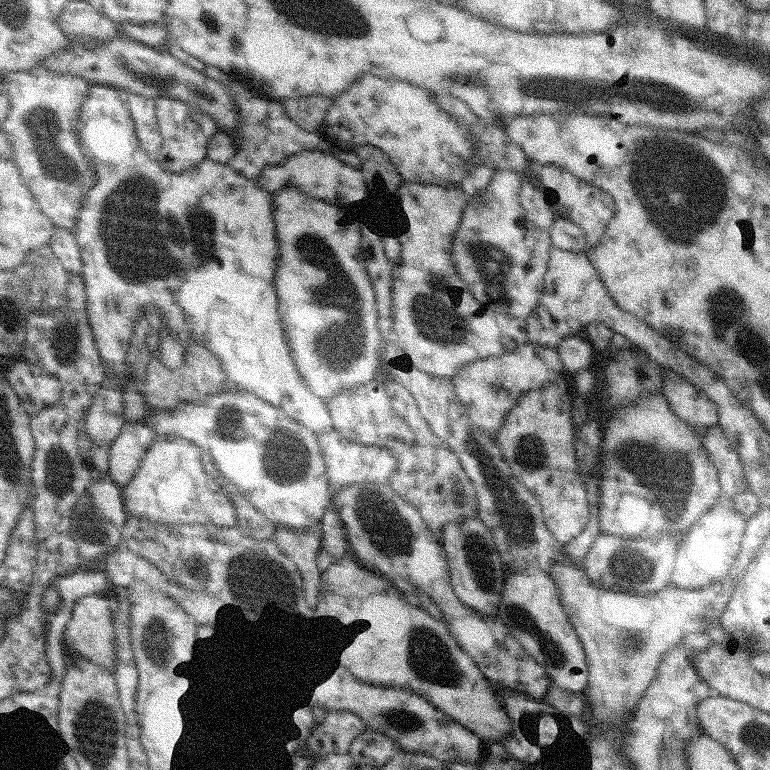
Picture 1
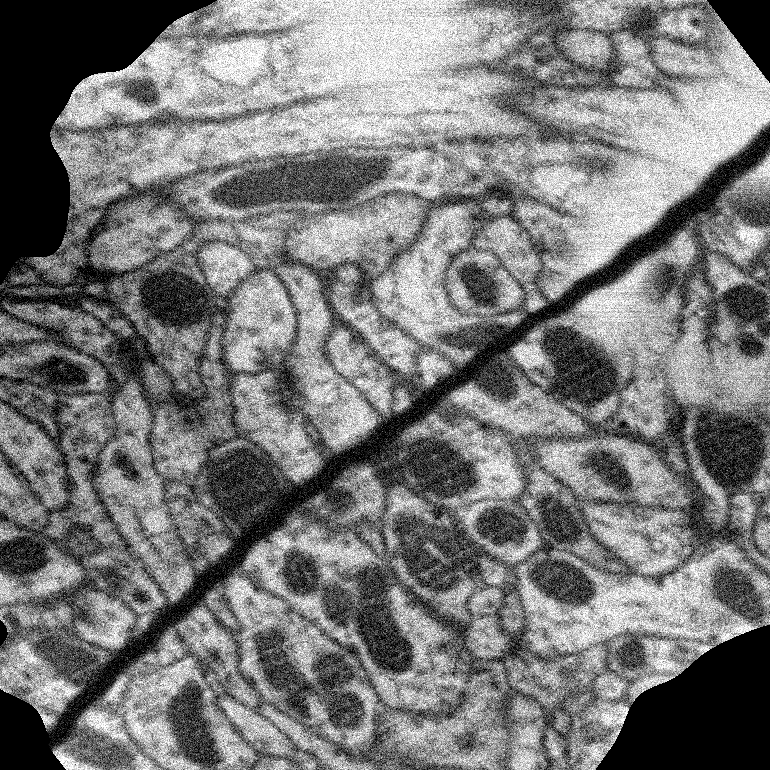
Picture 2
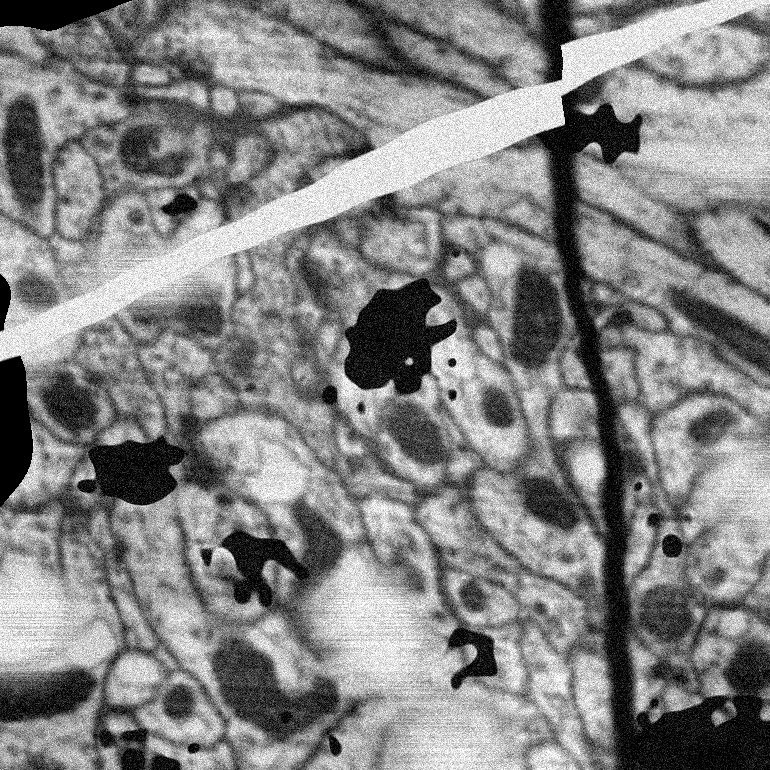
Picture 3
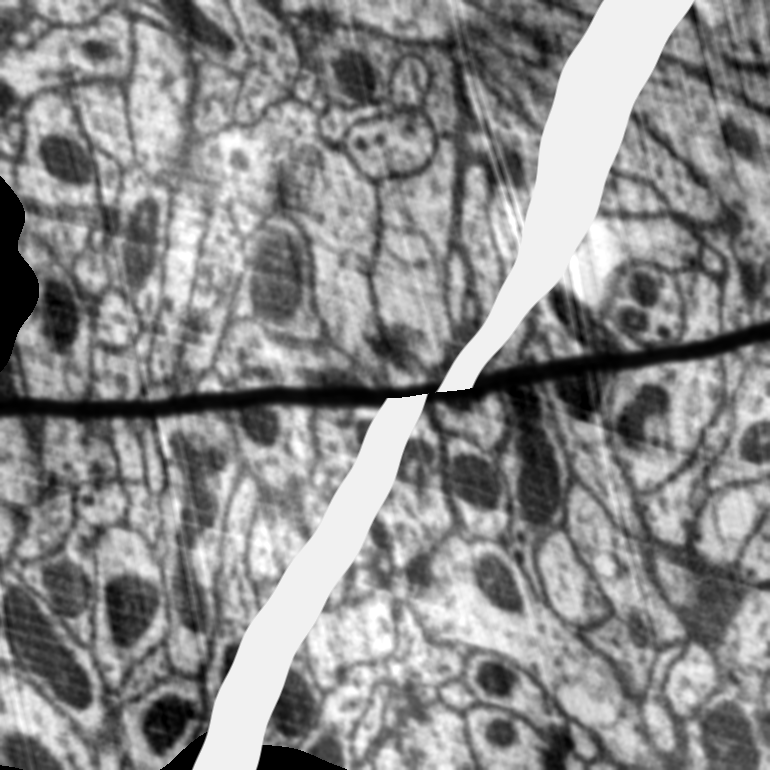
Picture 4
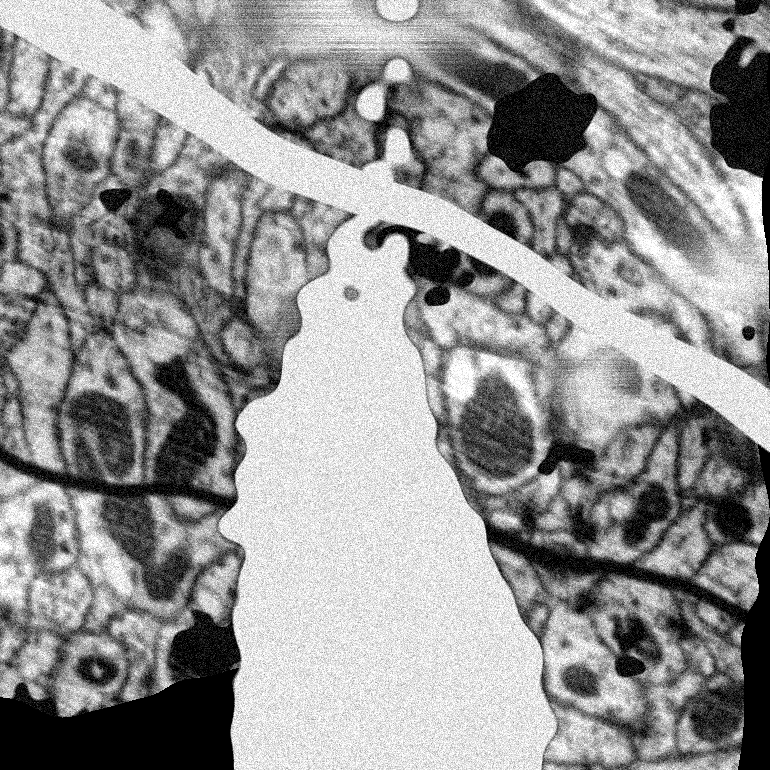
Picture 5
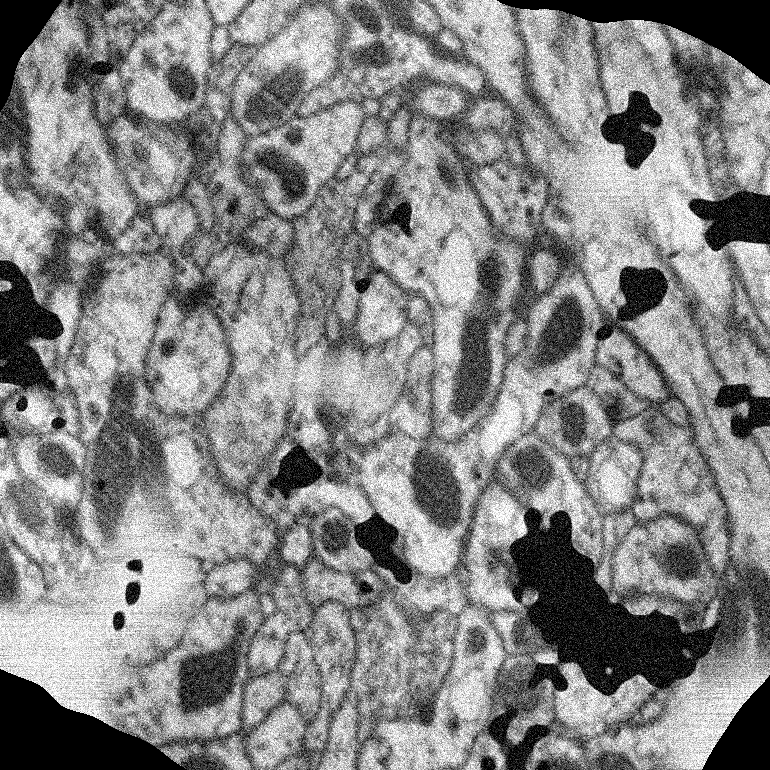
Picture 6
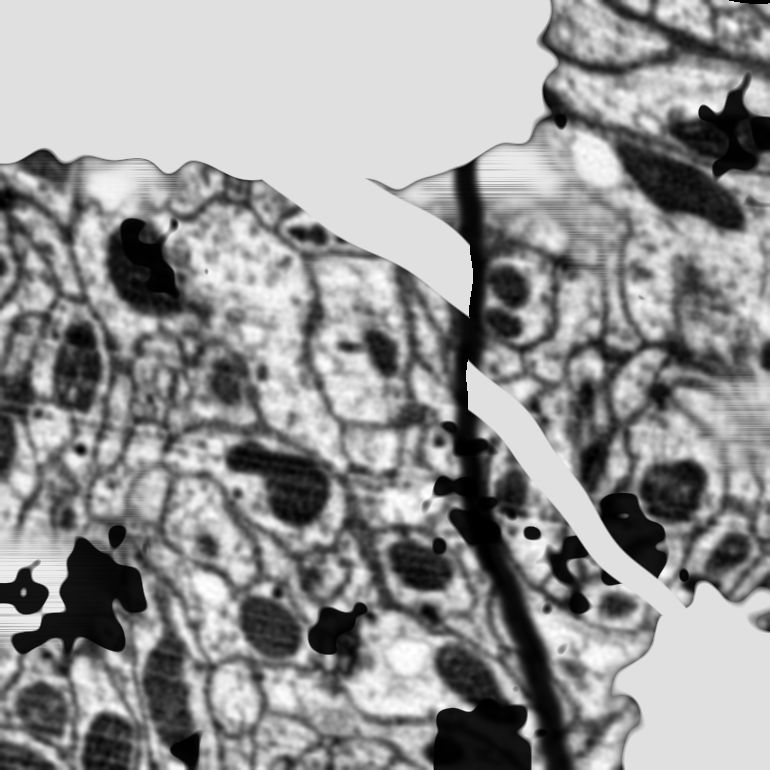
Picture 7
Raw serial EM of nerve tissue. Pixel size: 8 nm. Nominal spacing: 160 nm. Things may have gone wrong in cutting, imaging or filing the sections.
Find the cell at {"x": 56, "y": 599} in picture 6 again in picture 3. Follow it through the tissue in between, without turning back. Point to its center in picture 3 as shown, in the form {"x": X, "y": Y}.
{"x": 216, "y": 765}

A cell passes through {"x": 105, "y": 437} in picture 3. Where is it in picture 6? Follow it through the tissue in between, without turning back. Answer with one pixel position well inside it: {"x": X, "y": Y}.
{"x": 176, "y": 223}

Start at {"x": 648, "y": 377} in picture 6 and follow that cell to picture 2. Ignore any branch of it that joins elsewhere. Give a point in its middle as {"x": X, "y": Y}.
{"x": 412, "y": 292}

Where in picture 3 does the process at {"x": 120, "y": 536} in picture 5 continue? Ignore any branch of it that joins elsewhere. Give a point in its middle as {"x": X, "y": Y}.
{"x": 278, "y": 698}

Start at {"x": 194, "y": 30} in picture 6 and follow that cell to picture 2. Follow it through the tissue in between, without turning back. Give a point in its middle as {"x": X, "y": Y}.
{"x": 16, "y": 564}

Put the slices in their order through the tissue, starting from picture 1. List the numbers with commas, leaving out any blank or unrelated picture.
1, 7, 4, 2, 5, 3, 6

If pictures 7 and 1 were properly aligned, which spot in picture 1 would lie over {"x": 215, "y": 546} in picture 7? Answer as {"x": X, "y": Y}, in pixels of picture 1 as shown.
{"x": 207, "y": 504}

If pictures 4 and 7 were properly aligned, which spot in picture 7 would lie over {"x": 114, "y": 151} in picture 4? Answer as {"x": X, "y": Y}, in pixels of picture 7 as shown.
{"x": 49, "y": 256}

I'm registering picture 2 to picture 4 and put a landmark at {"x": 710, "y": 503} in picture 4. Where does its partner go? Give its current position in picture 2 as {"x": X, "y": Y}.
{"x": 667, "y": 375}

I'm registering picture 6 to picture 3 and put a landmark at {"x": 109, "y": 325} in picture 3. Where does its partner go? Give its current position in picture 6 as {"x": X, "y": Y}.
{"x": 213, "y": 114}

